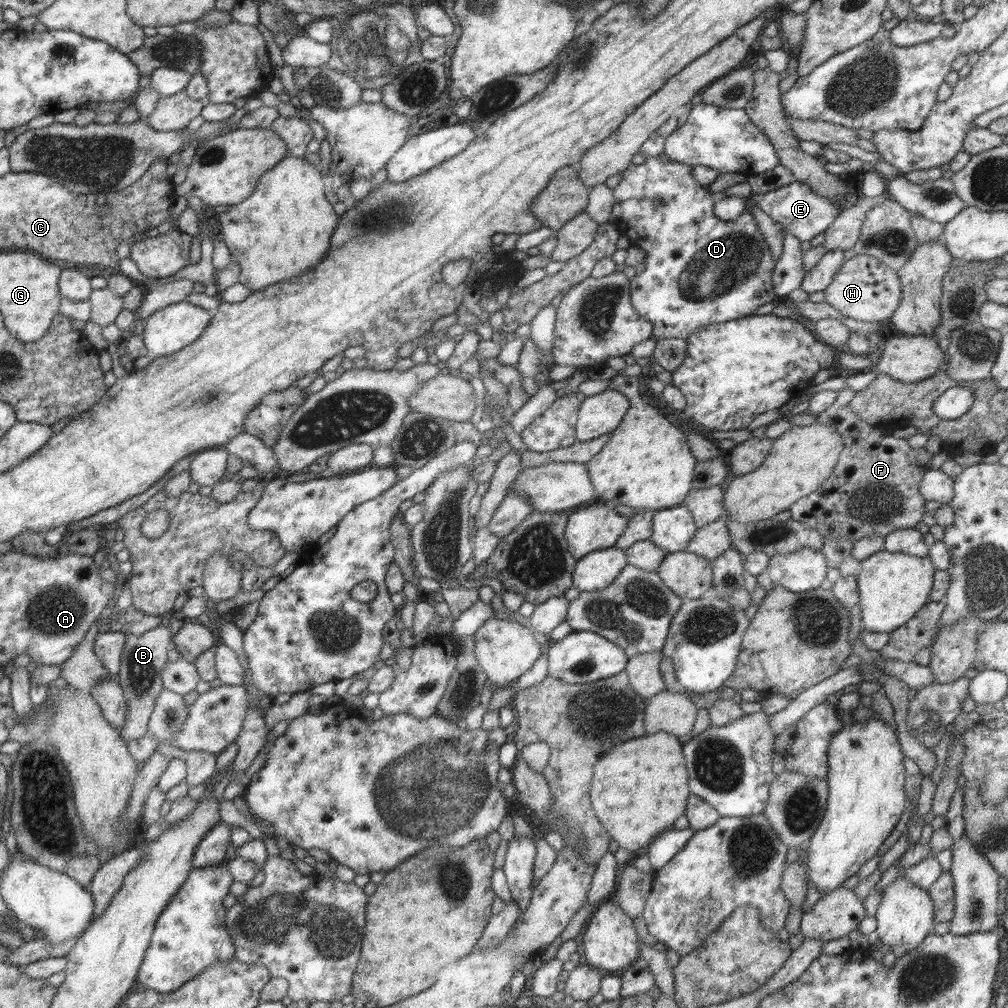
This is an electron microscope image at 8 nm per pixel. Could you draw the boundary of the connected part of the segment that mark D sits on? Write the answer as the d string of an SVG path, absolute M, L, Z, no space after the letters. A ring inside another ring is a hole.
M658 154L654 157L644 158L642 164L635 165L629 163L627 168L620 172L621 181L612 188L613 204L610 222L614 223L621 235L627 236L629 244L639 247L646 254L643 271L637 275L635 274L632 279L629 279L628 295L630 296L630 303L635 313L641 319L653 325L653 332L651 332L650 338L655 340L665 338L681 338L687 340L687 336L689 336L691 332L695 332L697 328L701 328L701 326L717 324L717 322L729 322L751 315L753 311L759 309L762 304L771 302L774 298L778 299L776 292L773 290L771 280L772 272L776 267L775 261L771 257L771 253L769 253L767 243L763 241L763 235L761 235L751 212L745 208L733 221L719 220L712 211L713 194L705 185L698 184L690 173L691 171L692 166L689 166L687 163L675 162L668 156Z

